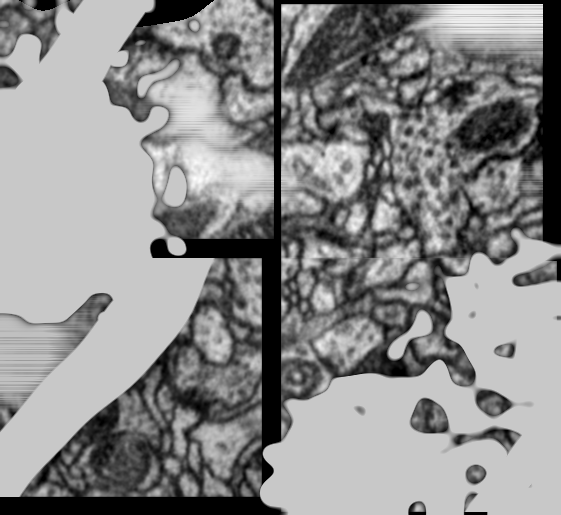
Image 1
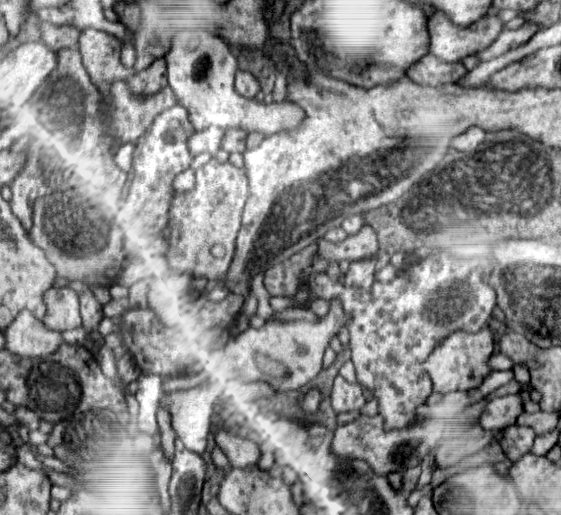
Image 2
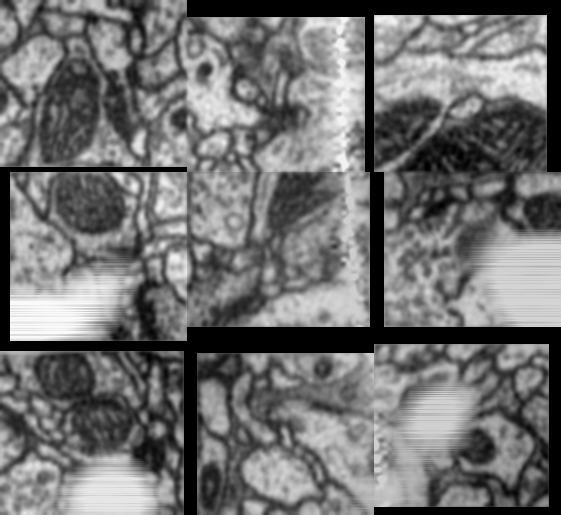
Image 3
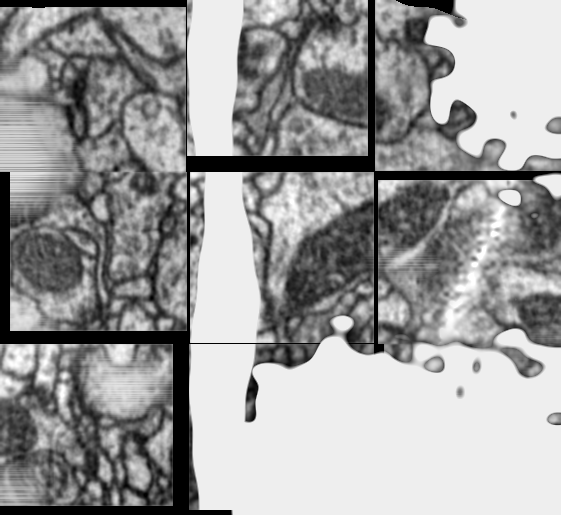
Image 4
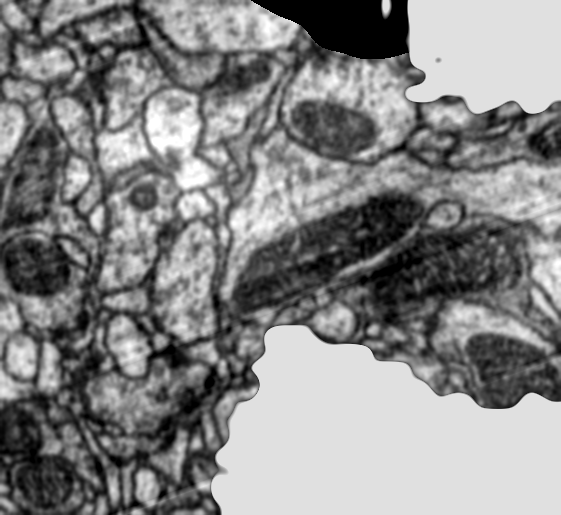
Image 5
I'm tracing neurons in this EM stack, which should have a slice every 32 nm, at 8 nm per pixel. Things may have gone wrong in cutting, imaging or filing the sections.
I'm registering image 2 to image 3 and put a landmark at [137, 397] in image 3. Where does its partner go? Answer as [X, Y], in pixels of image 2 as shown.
[129, 415]

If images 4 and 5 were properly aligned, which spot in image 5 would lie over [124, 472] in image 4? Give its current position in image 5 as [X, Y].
[131, 482]

